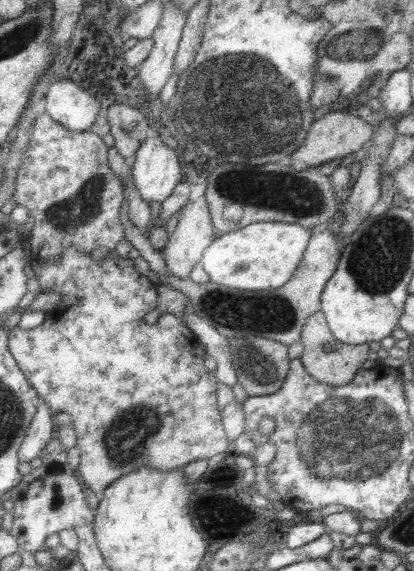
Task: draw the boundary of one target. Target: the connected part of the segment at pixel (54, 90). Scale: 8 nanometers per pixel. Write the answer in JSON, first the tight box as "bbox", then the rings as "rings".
{"bbox":[44,77,101,133],"rings":[[[60,77],[51,81],[44,94],[44,112],[59,126],[79,133],[89,131],[101,106],[77,83]]]}

